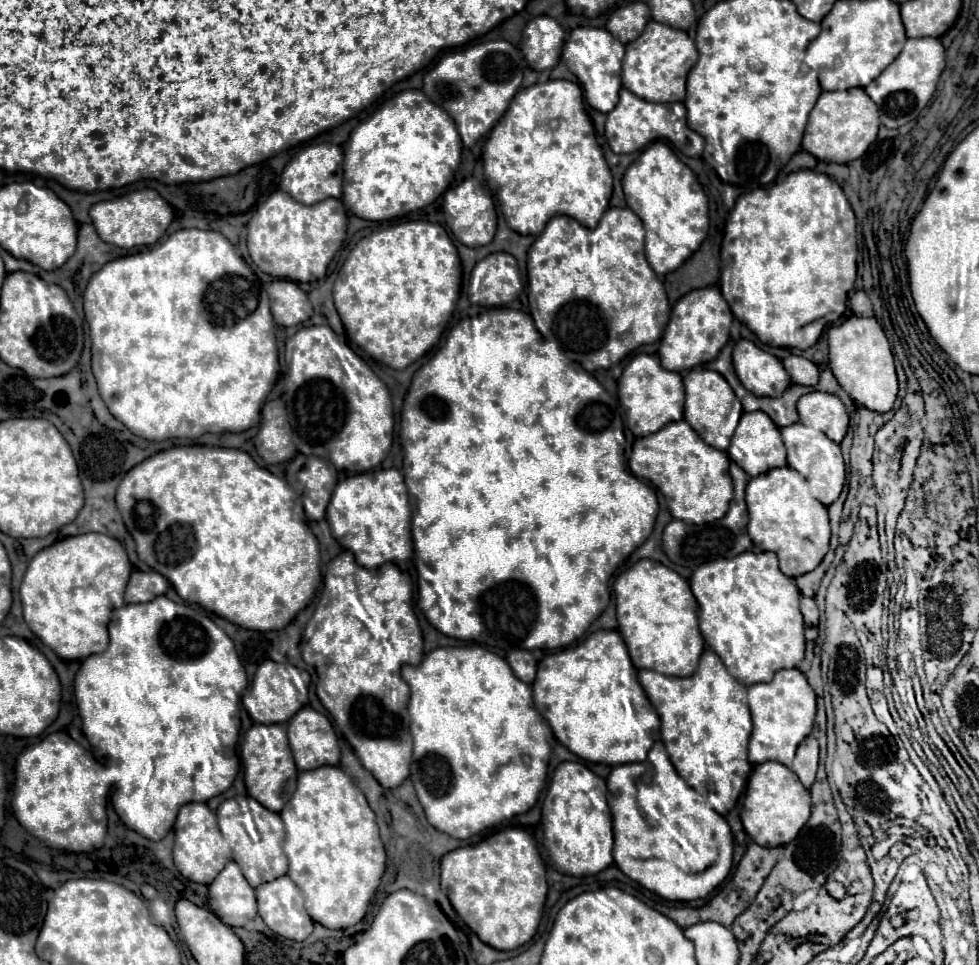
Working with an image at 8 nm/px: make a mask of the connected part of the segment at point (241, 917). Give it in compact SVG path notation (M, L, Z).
M230 861L208 887L208 907L230 927L244 927L256 917L256 895L238 863Z

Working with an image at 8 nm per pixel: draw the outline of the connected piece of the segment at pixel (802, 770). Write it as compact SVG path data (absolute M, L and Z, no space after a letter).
M808 735L796 751L796 759L790 765L790 769L798 775L798 779L802 781L804 787L810 787L814 783L814 775L818 769L818 741Z

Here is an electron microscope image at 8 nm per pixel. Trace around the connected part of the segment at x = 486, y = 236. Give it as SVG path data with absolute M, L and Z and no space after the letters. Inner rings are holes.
M470 177L462 181L458 187L452 187L444 193L444 219L446 225L452 229L456 239L468 247L488 245L497 230L497 214L492 197L484 191L478 179Z

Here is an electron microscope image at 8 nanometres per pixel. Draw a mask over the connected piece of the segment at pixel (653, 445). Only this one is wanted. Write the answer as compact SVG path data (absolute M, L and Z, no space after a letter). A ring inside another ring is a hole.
M686 421L670 423L650 437L636 439L632 457L628 459L628 467L636 477L646 479L660 489L674 519L696 525L712 523L726 515L732 499L732 479L728 475L728 465L728 455L706 445Z

